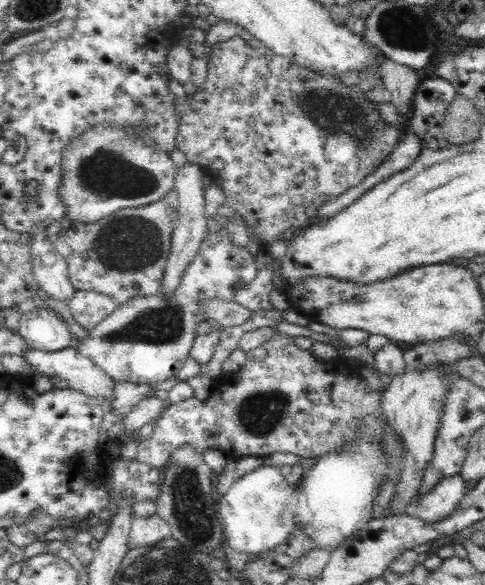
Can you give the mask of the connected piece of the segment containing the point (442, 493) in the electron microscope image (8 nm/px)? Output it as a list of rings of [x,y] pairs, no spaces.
[[[461,472],[454,473],[434,486],[425,496],[412,513],[415,517],[426,523],[435,523],[451,515],[465,498],[466,480]]]

